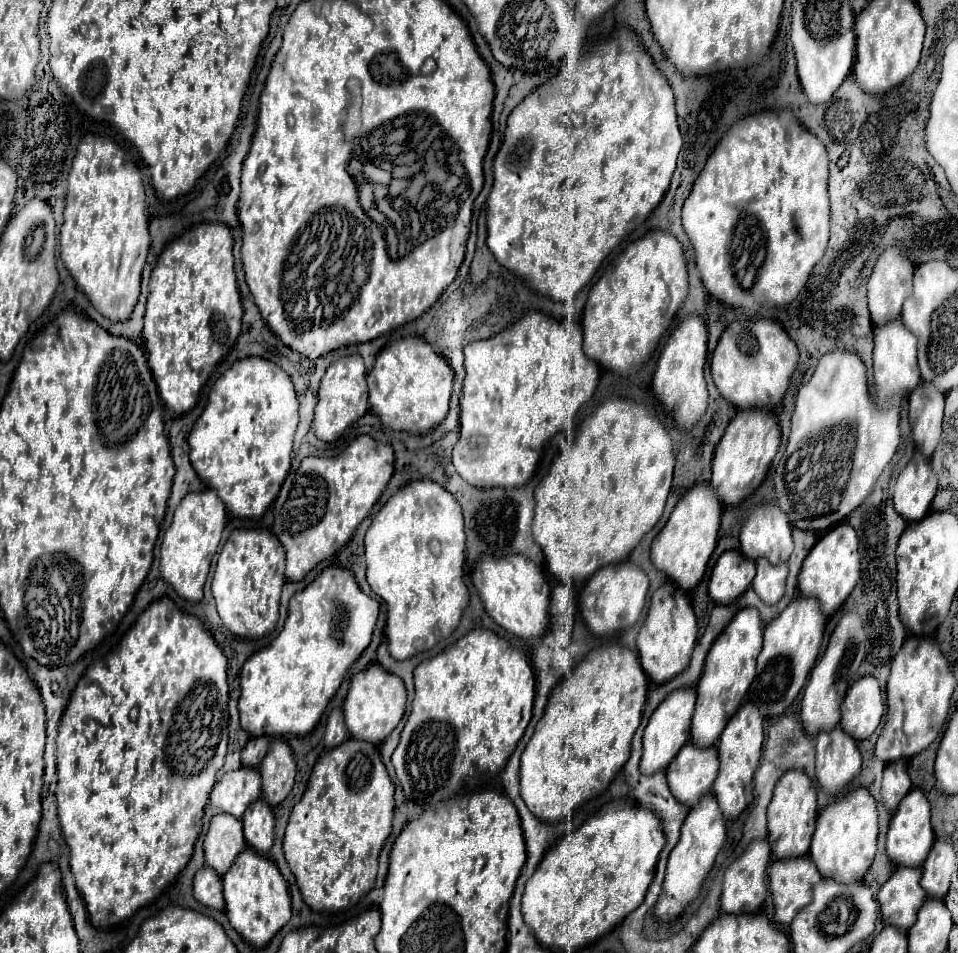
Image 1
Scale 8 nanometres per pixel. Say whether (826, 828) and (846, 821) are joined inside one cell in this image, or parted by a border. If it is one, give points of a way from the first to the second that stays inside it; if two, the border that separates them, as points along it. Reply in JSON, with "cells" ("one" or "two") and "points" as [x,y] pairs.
{"cells":"one","points":[[824,821]]}

